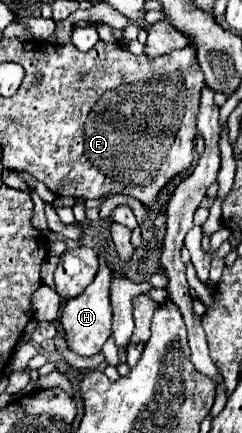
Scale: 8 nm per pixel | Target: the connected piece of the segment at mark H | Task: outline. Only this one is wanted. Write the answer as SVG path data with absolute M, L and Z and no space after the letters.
M101 250L99 254L99 272L95 276L95 280L75 298L71 298L63 312L61 312L61 326L67 334L67 344L73 352L81 354L81 356L93 356L97 352L101 352L101 346L105 344L105 340L111 336L111 278L113 278L113 270L107 262L105 250Z

